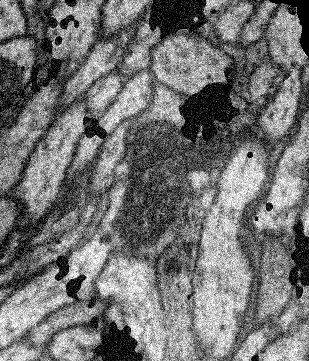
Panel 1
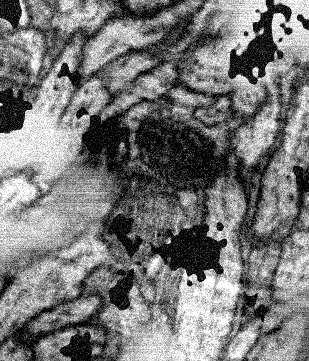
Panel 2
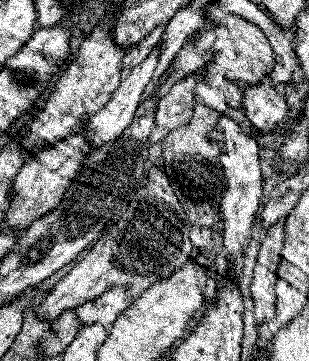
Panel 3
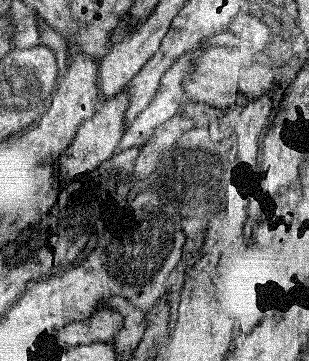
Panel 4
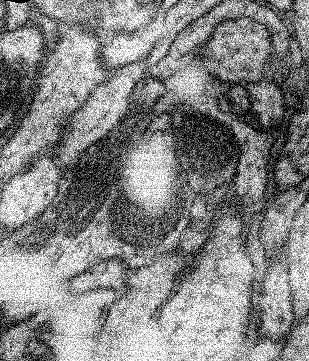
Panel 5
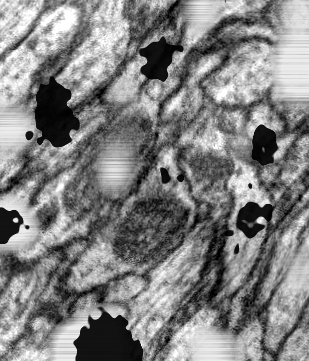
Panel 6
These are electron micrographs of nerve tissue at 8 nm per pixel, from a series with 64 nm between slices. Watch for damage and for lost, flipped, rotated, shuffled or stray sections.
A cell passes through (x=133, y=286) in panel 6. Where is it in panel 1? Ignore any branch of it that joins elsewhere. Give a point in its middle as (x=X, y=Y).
(x=81, y=313)

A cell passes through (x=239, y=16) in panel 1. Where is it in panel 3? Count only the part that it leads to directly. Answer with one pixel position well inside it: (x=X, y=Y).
(x=287, y=0)

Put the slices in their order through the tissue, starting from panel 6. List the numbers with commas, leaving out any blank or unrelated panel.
6, 3, 5, 4, 2, 1

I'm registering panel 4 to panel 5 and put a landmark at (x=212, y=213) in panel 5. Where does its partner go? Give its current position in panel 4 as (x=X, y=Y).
(x=209, y=236)

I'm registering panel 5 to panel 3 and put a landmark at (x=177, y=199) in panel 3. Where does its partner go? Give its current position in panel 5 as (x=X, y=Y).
(x=188, y=165)

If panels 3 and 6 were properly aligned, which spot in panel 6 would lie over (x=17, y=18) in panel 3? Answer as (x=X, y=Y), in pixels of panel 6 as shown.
(x=19, y=6)

